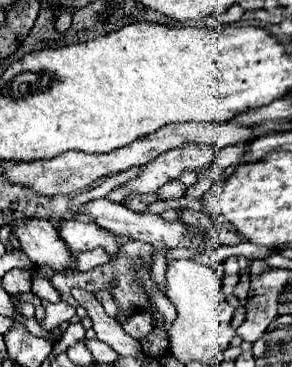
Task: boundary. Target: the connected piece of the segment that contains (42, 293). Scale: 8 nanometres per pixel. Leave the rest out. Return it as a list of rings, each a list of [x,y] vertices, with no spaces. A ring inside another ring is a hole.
[[[33,274],[33,292],[35,292],[39,298],[47,298],[47,300],[59,300],[57,290],[51,286],[49,278],[41,278],[41,276],[37,276],[37,274]]]

